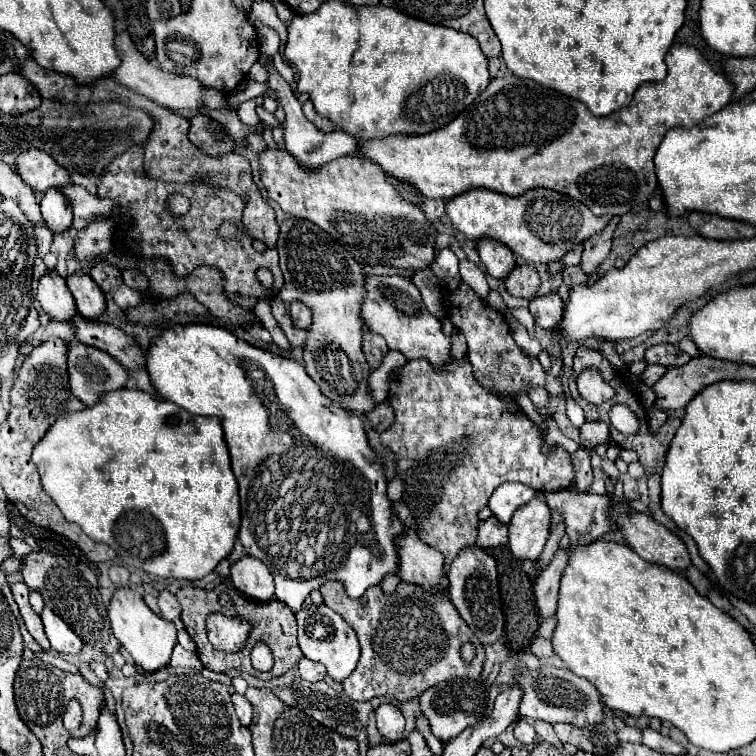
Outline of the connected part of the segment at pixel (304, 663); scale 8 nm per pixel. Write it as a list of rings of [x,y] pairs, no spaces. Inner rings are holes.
[[[302,658],[298,662],[298,672],[308,682],[318,682],[318,680],[324,680],[324,676],[326,676],[326,668],[322,664],[308,660],[308,658]]]

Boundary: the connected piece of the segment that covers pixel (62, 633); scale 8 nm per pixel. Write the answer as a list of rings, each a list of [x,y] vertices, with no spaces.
[[[44,608],[40,618],[44,622],[44,630],[52,650],[72,656],[78,656],[82,652],[82,640],[68,628],[68,624],[64,624],[64,620],[60,620],[60,616],[56,616],[50,608]]]

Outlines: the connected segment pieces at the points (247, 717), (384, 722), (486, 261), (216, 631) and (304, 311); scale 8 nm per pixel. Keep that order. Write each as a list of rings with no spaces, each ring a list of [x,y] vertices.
[[[234,694],[232,696],[232,704],[234,704],[234,710],[242,722],[242,726],[250,726],[252,724],[252,706],[250,702],[246,700],[246,696],[240,696],[240,694]]]
[[[380,704],[376,708],[376,720],[378,720],[378,730],[386,742],[396,744],[402,740],[404,716],[394,704]]]
[[[480,240],[476,244],[478,254],[482,264],[486,266],[486,272],[492,278],[504,280],[508,276],[508,272],[512,272],[516,268],[516,256],[510,248],[504,248],[504,244],[496,242],[496,240]]]
[[[212,614],[206,620],[206,630],[208,630],[208,640],[212,642],[216,650],[226,650],[226,652],[236,650],[238,652],[238,648],[242,648],[250,632],[250,624],[240,622],[236,618],[226,618],[222,614]]]
[[[292,302],[290,304],[290,318],[292,318],[296,328],[306,330],[312,324],[312,310],[302,302]]]

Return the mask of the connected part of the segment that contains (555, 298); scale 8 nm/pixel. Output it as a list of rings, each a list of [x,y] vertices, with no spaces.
[[[546,294],[546,296],[530,300],[528,310],[534,316],[538,326],[542,326],[546,330],[554,330],[558,320],[560,320],[560,316],[562,316],[564,302],[560,300],[558,294]]]

